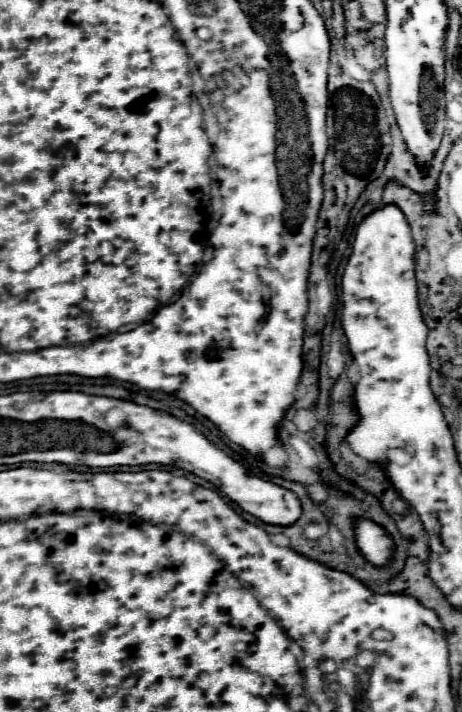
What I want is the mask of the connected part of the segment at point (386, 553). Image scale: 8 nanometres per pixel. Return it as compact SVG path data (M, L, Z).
M370 520L356 522L356 542L366 560L374 566L382 566L390 560L394 542L386 534L386 530Z

